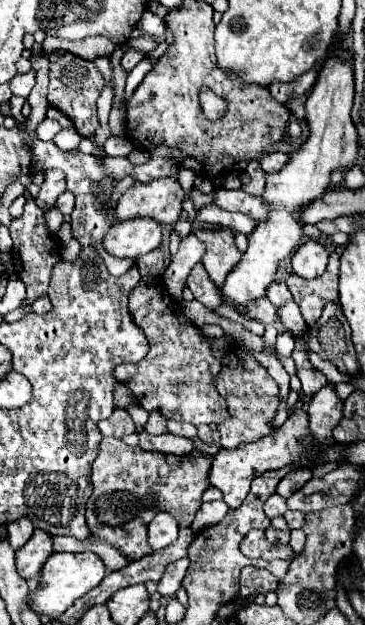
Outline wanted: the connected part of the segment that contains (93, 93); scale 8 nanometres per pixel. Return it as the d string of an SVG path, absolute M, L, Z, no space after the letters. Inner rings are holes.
M56 50L49 59L51 59L51 81L49 81L49 103L57 109L61 109L75 125L77 133L81 137L89 137L95 133L97 119L95 119L95 103L105 87L105 79L95 67L95 63L85 61L75 55L55 55L55 53L66 53L62 50ZM65 61L65 63L63 63ZM65 75L65 77L63 77Z

